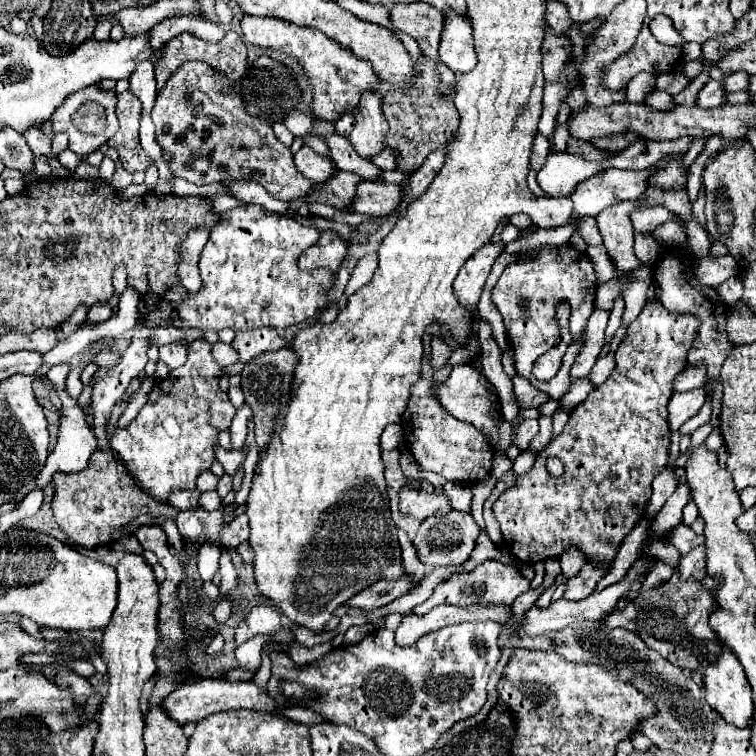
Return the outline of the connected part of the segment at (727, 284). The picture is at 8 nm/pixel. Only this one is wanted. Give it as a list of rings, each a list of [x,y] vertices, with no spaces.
[[[733,276],[733,278],[725,280],[723,284],[719,284],[717,292],[719,292],[719,296],[725,300],[725,304],[733,306],[733,304],[737,304],[737,302],[741,300],[741,296],[743,296],[743,284],[739,282],[739,276]]]

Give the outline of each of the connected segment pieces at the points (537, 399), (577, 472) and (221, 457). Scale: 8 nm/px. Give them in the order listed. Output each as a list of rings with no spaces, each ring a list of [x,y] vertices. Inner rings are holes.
[[[515,376],[513,378],[513,388],[517,394],[517,402],[521,404],[521,408],[539,408],[541,404],[545,404],[549,400],[549,394],[533,388],[525,378]]]
[[[659,300],[647,302],[645,308],[641,310],[641,314],[637,316],[637,320],[627,328],[627,334],[625,334],[623,342],[619,344],[619,348],[617,348],[617,352],[615,352],[617,366],[615,366],[615,370],[611,372],[611,376],[609,376],[601,386],[593,388],[591,394],[589,394],[579,406],[575,406],[575,410],[571,412],[571,418],[569,418],[569,422],[565,424],[563,432],[561,432],[557,438],[553,438],[551,444],[535,458],[533,468],[531,468],[527,474],[519,476],[519,478],[515,480],[515,484],[513,484],[509,490],[505,490],[505,492],[495,500],[492,510],[497,522],[499,522],[499,526],[501,526],[501,534],[503,534],[505,546],[509,548],[509,552],[511,552],[513,556],[517,556],[519,562],[523,562],[523,564],[535,564],[535,562],[539,562],[539,560],[557,558],[557,556],[561,556],[565,550],[569,550],[569,542],[571,542],[571,544],[575,544],[575,546],[585,554],[585,558],[587,558],[591,564],[605,564],[607,570],[611,568],[611,564],[613,564],[613,560],[615,560],[615,554],[617,554],[617,550],[619,550],[619,544],[621,544],[623,538],[633,530],[635,522],[639,524],[639,522],[643,520],[643,516],[645,516],[645,510],[647,510],[649,498],[651,498],[651,480],[667,466],[667,460],[669,460],[669,442],[671,442],[671,440],[669,440],[671,434],[669,434],[669,428],[667,428],[667,402],[669,402],[671,392],[673,392],[673,378],[675,378],[679,372],[683,372],[685,366],[687,366],[687,352],[689,352],[693,340],[697,338],[699,324],[701,324],[699,318],[693,316],[693,314],[669,312],[669,310],[665,310],[665,306],[661,306]],[[547,456],[557,456],[557,458],[563,462],[565,472],[563,472],[559,478],[555,478],[555,476],[551,476],[551,474],[547,472],[547,468],[545,468]]]
[[[243,444],[243,448],[241,450],[231,450],[231,452],[227,452],[227,450],[223,450],[221,446],[217,446],[217,450],[215,450],[215,454],[217,454],[217,462],[221,462],[221,466],[225,468],[225,472],[229,474],[229,476],[235,476],[237,474],[237,470],[243,466],[243,462],[245,462],[245,456],[247,456],[247,444]]]

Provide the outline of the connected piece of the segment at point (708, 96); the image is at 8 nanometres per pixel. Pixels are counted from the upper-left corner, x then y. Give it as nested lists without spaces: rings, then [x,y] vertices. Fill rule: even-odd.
[[[709,80],[709,82],[703,86],[703,90],[701,90],[699,98],[697,98],[697,106],[699,106],[699,108],[723,106],[723,104],[727,104],[725,94],[727,94],[727,92],[725,92],[725,88],[723,88],[723,82],[719,82],[719,80]]]

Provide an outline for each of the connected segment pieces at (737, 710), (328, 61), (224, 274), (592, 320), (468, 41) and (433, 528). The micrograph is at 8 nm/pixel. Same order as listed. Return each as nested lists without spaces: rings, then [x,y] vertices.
[[[723,648],[723,654],[719,656],[719,660],[717,660],[715,664],[707,666],[703,684],[705,684],[705,700],[707,700],[707,704],[709,704],[727,724],[733,724],[733,726],[739,726],[739,728],[751,726],[751,720],[753,720],[751,686],[749,686],[749,682],[747,682],[747,678],[745,678],[745,672],[743,672],[741,662],[737,660],[737,656],[735,656],[733,652],[729,652],[727,648]]]
[[[243,16],[241,32],[245,40],[255,46],[275,48],[279,52],[299,58],[313,86],[311,112],[315,120],[337,122],[345,112],[355,110],[361,94],[367,90],[373,90],[373,84],[377,82],[377,76],[373,74],[373,70],[369,70],[369,66],[365,66],[361,58],[353,58],[349,50],[341,50],[341,46],[337,46],[335,42],[329,42],[329,38],[325,38],[325,34],[321,34],[319,30],[305,30],[301,26],[293,26],[291,22],[281,22],[277,18]]]
[[[237,206],[219,216],[219,222],[211,228],[211,238],[203,248],[199,270],[203,288],[197,294],[189,294],[185,300],[171,301],[175,316],[161,322],[175,328],[199,328],[199,330],[253,330],[269,326],[275,330],[301,324],[321,312],[327,306],[327,294],[333,288],[333,272],[329,268],[319,270],[299,270],[297,256],[319,240],[319,232],[301,226],[291,216],[267,211],[263,206]]]
[[[593,310],[593,314],[587,320],[587,326],[581,332],[581,350],[575,358],[575,364],[571,368],[571,378],[577,380],[581,376],[587,376],[593,368],[603,344],[605,344],[605,328],[607,328],[609,316],[605,316],[603,310]]]
[[[453,14],[445,16],[439,58],[455,74],[465,74],[475,68],[477,56],[473,50],[473,30],[467,18],[453,18]]]
[[[451,510],[449,514],[445,514],[445,518],[425,518],[421,522],[421,528],[413,540],[415,548],[417,548],[417,556],[425,566],[461,566],[469,554],[475,548],[479,536],[479,526],[475,524],[471,514],[459,512],[459,510]]]

